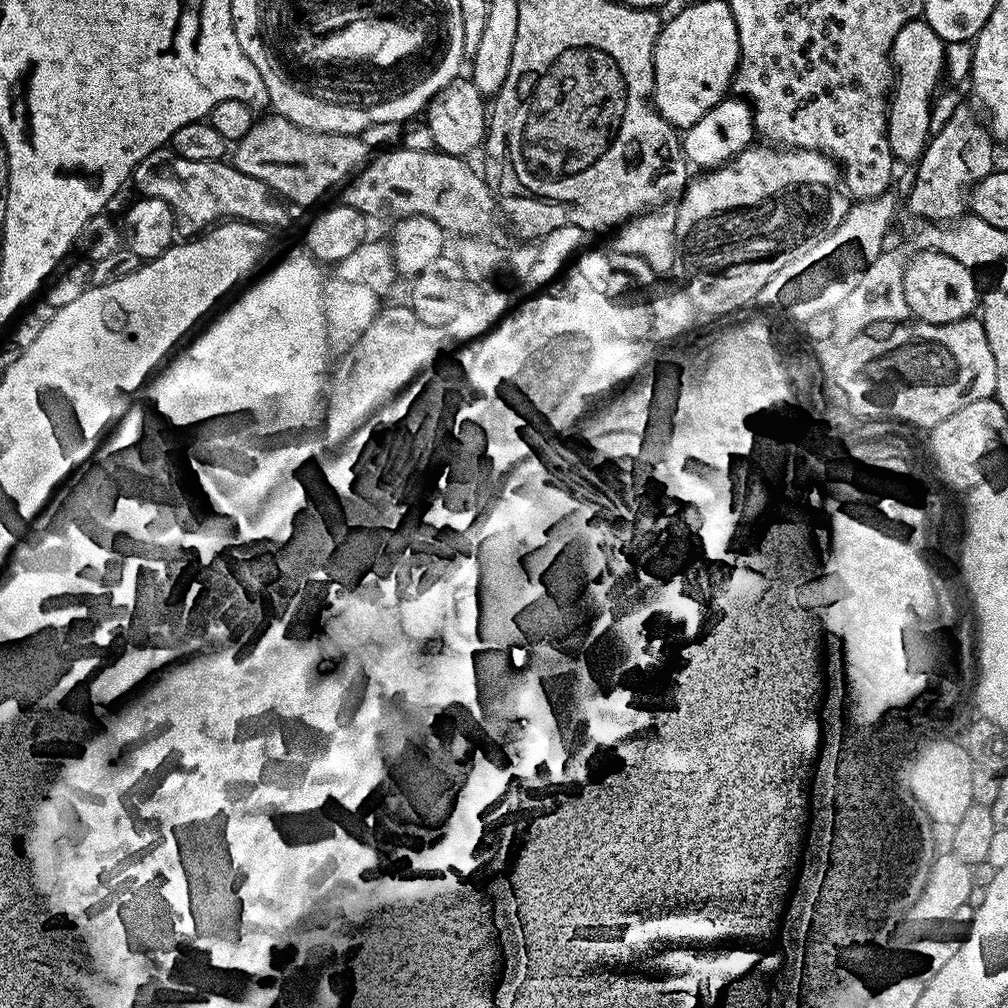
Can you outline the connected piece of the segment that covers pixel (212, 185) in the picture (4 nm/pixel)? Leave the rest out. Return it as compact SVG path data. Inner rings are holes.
M168 146L154 150L149 156L142 158L142 162L138 162L138 166L132 172L130 184L133 189L137 188L140 196L162 198L162 202L166 202L176 215L176 231L184 238L198 236L209 226L223 220L245 220L251 224L261 224L269 230L277 230L276 228L282 227L288 220L289 209L285 201L268 188L266 182L250 178L250 174L242 174L242 170L224 160L190 162L190 158L177 156Z

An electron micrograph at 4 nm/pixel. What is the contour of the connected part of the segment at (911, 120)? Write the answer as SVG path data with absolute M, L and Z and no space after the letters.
M922 18L906 22L902 30L898 30L898 38L894 38L892 47L892 66L894 69L894 83L890 89L888 102L888 141L892 151L893 161L904 163L904 166L912 166L924 155L924 148L928 145L930 133L933 131L932 124L932 95L940 84L940 76L945 75L944 49L946 45L938 34L930 28Z

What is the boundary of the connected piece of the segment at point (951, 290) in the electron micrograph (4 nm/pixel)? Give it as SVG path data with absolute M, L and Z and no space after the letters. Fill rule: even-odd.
M917 251L905 271L905 294L911 315L925 324L949 324L969 319L982 300L981 289L972 285L972 276L973 269L946 258L946 254Z

